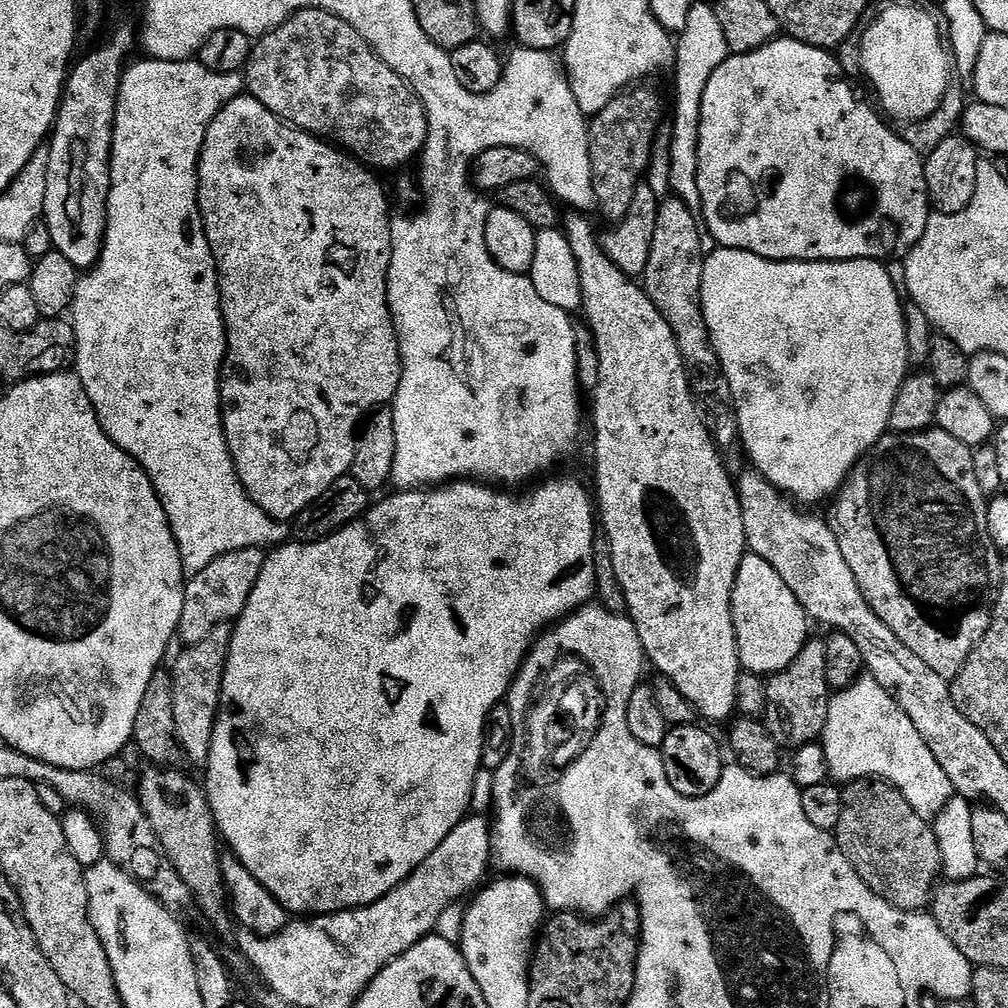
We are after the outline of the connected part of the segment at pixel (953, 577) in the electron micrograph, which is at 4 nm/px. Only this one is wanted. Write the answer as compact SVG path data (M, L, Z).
M935 426L929 428L927 432L915 432L905 436L886 434L852 469L852 473L831 501L832 509L829 510L828 516L826 515L827 523L836 536L838 550L842 550L842 558L846 558L846 566L850 566L850 574L854 574L870 610L878 614L878 618L887 628L894 630L894 638L898 638L898 642L902 642L902 646L906 646L910 654L918 654L918 658L922 658L922 662L926 662L926 666L930 666L934 674L938 674L949 682L956 679L966 658L974 650L974 646L982 640L990 626L992 605L998 591L1002 563L1001 553L996 543L990 538L990 530L986 526L988 513L986 493L982 490L982 486L978 486L972 454L973 449L958 442L958 438L950 438L950 434L946 434L941 428Z

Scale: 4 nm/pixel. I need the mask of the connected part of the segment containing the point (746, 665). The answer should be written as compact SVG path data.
M746 554L738 566L732 591L732 617L738 642L740 667L748 674L780 672L803 650L810 639L810 617L782 582L778 570L760 556Z

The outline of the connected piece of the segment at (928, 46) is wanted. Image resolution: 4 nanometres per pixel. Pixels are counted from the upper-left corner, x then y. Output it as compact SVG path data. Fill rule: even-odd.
M892 4L860 36L860 69L872 84L880 102L881 111L896 122L927 121L940 105L952 82L952 59L944 41L939 19L924 8L908 4Z

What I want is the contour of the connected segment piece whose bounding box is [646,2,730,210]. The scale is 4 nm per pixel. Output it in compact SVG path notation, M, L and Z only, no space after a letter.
M693 3L688 26L679 33L678 40L680 40L680 81L676 84L676 117L672 120L672 140L668 136L661 135L653 143L652 163L648 166L646 182L657 201L665 199L671 193L686 207L696 210L700 206L698 138L702 94L706 94L706 82L710 82L710 74L714 74L714 70L718 70L718 66L722 66L722 62L728 60L730 53L726 34L722 34L718 14L711 3Z

